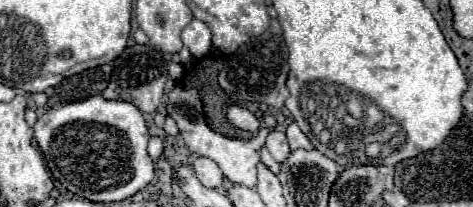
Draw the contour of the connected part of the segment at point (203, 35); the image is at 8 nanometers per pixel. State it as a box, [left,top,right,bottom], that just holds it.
[182,18,212,58]

